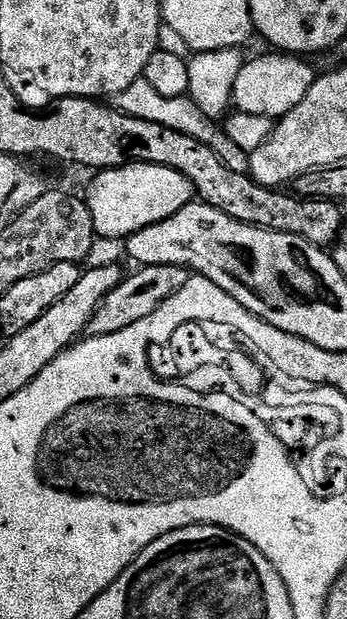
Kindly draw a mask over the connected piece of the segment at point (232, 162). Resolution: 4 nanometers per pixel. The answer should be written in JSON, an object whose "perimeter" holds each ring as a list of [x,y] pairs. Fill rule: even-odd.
{"perimeter":[[[142,77],[134,80],[134,84],[130,84],[130,88],[126,88],[126,92],[115,95],[114,105],[123,114],[129,114],[138,120],[150,120],[153,124],[174,128],[174,132],[194,136],[194,140],[206,144],[206,148],[210,148],[210,152],[214,152],[214,156],[218,156],[218,160],[222,160],[222,164],[226,164],[226,168],[230,168],[234,172],[248,174],[250,168],[249,151],[238,148],[238,144],[234,144],[234,140],[230,140],[230,136],[224,131],[223,125],[217,119],[206,116],[190,97],[171,99],[162,96],[152,84],[147,82],[145,77]]]}

